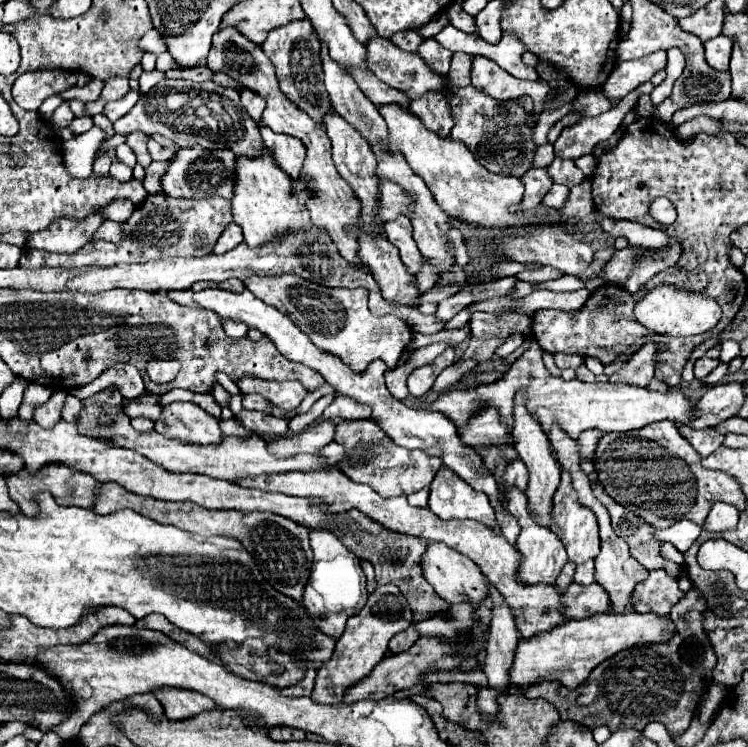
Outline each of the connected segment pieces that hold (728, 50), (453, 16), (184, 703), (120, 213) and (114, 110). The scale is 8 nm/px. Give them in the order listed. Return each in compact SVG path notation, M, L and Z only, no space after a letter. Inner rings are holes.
M718 35L710 41L706 41L704 47L706 47L708 65L712 65L714 69L720 69L720 71L728 71L728 63L730 63L730 55L732 55L732 39L726 35Z
M454 1L454 3L450 5L450 9L446 11L446 15L450 17L450 23L452 23L456 29L460 29L460 31L464 31L464 33L474 33L474 31L476 31L474 17L468 15L468 13L462 9L462 1Z
M156 691L156 699L164 707L164 715L170 721L190 719L204 711L214 711L216 703L206 699L204 695L196 695L192 691Z
M116 199L104 209L104 215L108 215L108 219L118 221L118 223L124 223L132 213L134 213L134 205L128 203L126 199Z
M128 91L122 99L118 99L118 101L112 101L112 103L108 103L106 107L104 107L104 115L114 123L116 119L120 119L120 117L124 117L134 105L136 105L136 101L140 99L140 91Z

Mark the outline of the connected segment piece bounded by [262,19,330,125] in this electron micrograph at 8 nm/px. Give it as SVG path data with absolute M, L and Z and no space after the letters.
M300 19L300 21L290 21L288 25L276 27L274 31L268 31L266 41L262 43L262 51L272 61L284 95L288 95L288 99L298 103L300 109L308 111L308 115L312 119L318 119L318 123L322 125L324 113L330 111L330 99L324 87L320 41L312 23L308 19Z

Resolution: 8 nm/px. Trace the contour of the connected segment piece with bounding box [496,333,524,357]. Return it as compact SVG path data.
M514 333L514 335L510 335L510 337L496 349L496 355L498 355L498 357L508 357L508 355L514 353L518 347L522 347L522 343L524 343L524 335L522 335L522 333Z

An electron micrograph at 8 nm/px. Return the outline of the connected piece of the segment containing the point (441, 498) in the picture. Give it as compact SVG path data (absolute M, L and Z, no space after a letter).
M440 467L436 473L430 485L428 507L440 519L472 519L498 531L488 497L476 493L454 471L448 471L448 467Z

